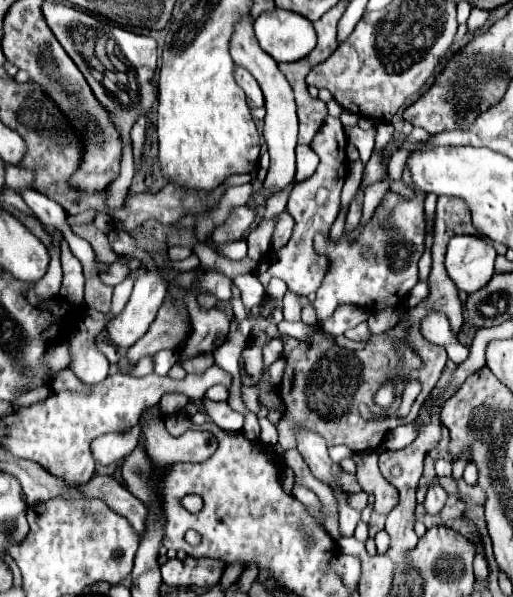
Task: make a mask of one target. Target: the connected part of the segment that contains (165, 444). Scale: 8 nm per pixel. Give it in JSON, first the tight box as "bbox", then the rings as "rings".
{"bbox":[141,417,217,471],"rings":[[[149,417],[141,427],[145,433],[145,445],[157,471],[163,471],[171,463],[191,461],[199,463],[209,459],[217,451],[217,439],[209,431],[185,431],[185,435],[173,437],[165,431],[161,417]]]}

